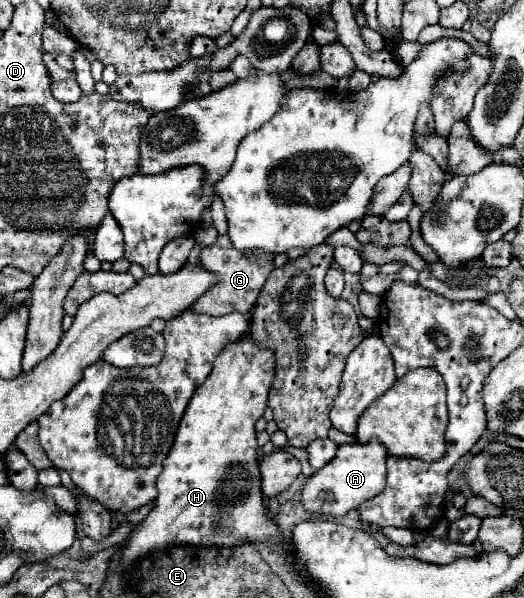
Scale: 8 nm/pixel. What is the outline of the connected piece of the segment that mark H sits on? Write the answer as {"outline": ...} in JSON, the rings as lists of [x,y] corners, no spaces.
{"outline":[[[245,332],[239,340],[229,342],[219,356],[215,358],[213,372],[205,380],[201,388],[193,394],[177,436],[171,446],[163,472],[157,480],[159,496],[155,500],[155,508],[151,514],[135,528],[129,536],[129,548],[121,552],[123,564],[125,560],[135,560],[141,552],[153,552],[153,548],[167,548],[173,544],[197,544],[197,546],[229,546],[241,544],[245,540],[259,540],[267,544],[281,544],[281,532],[273,520],[269,520],[263,498],[261,498],[261,478],[259,478],[259,462],[255,454],[257,438],[255,438],[255,422],[263,416],[267,408],[267,394],[271,390],[275,378],[275,356],[271,348],[263,348],[255,344]]]}

